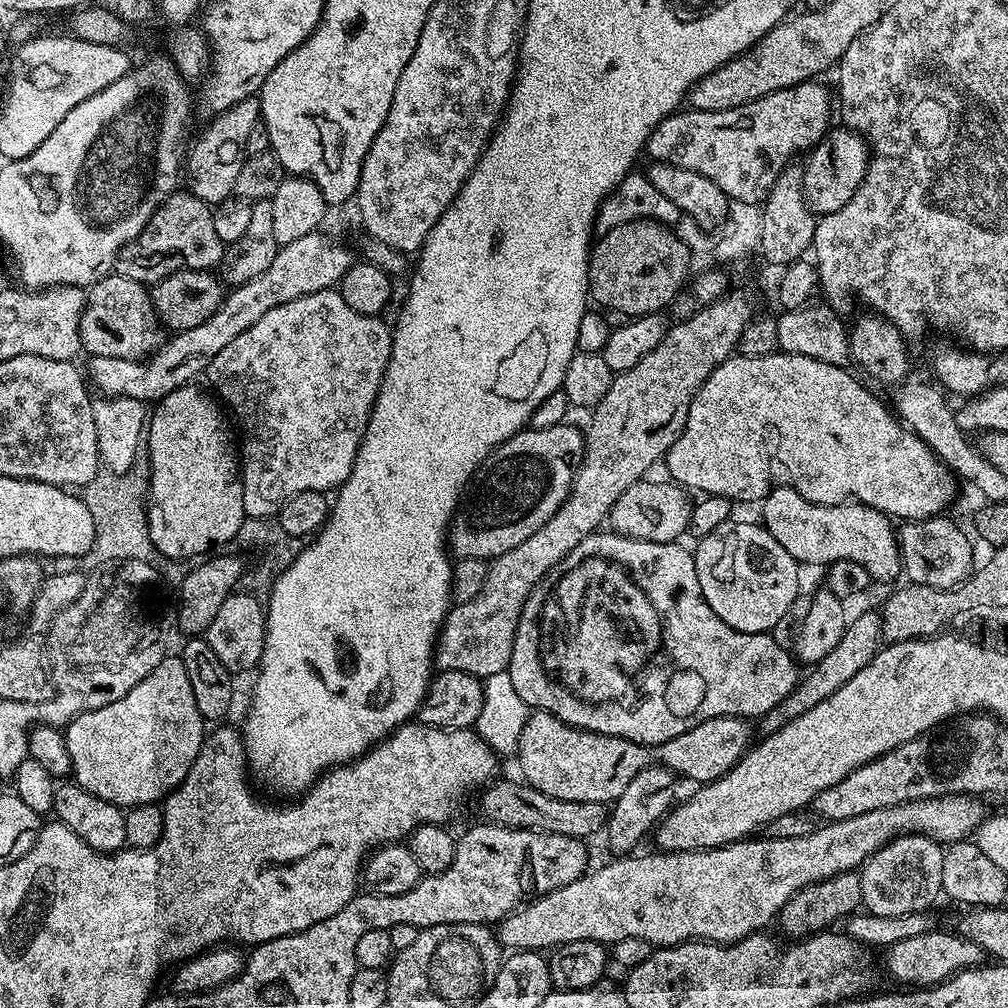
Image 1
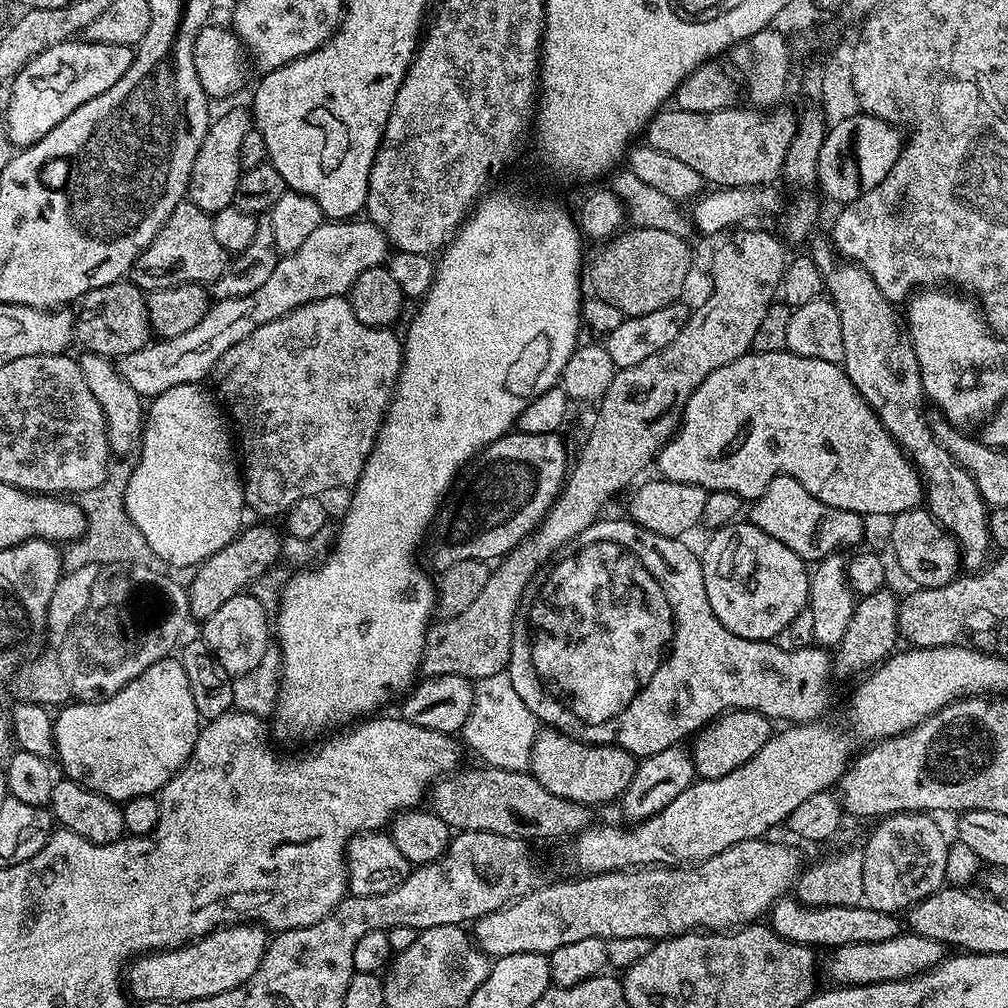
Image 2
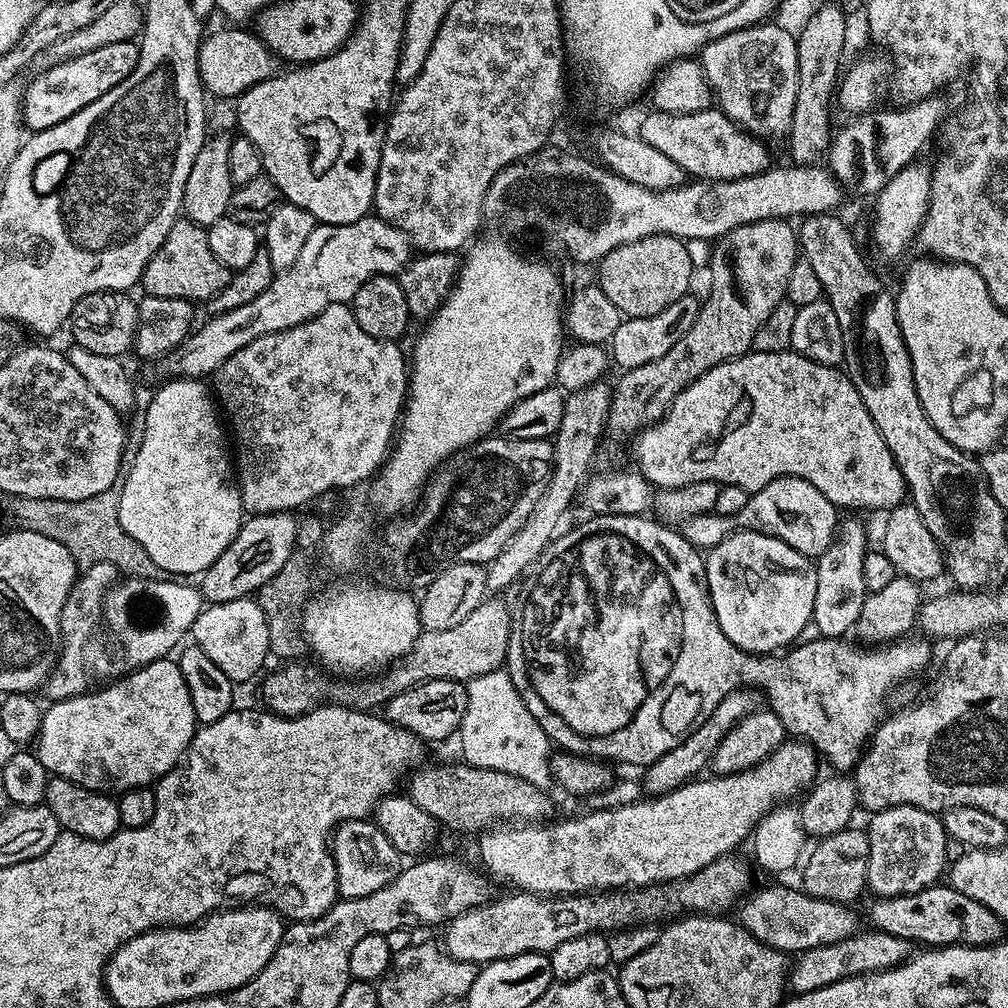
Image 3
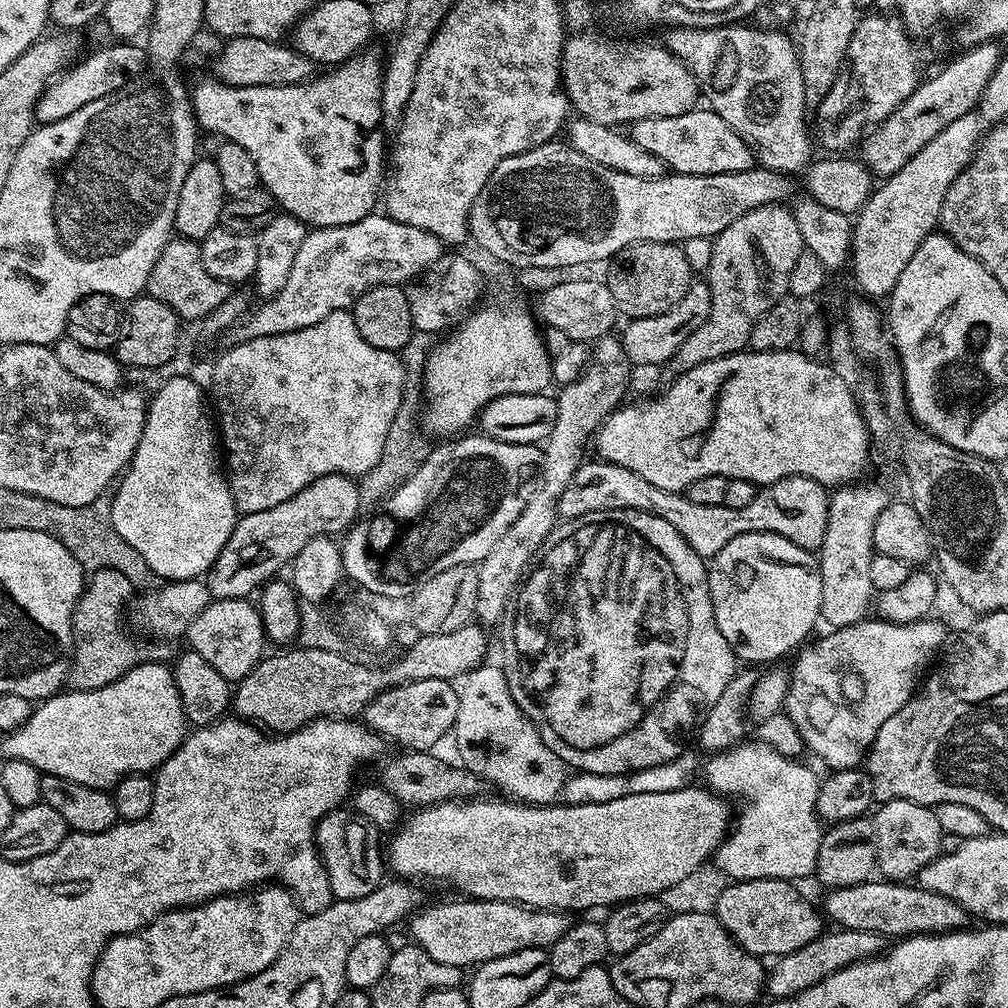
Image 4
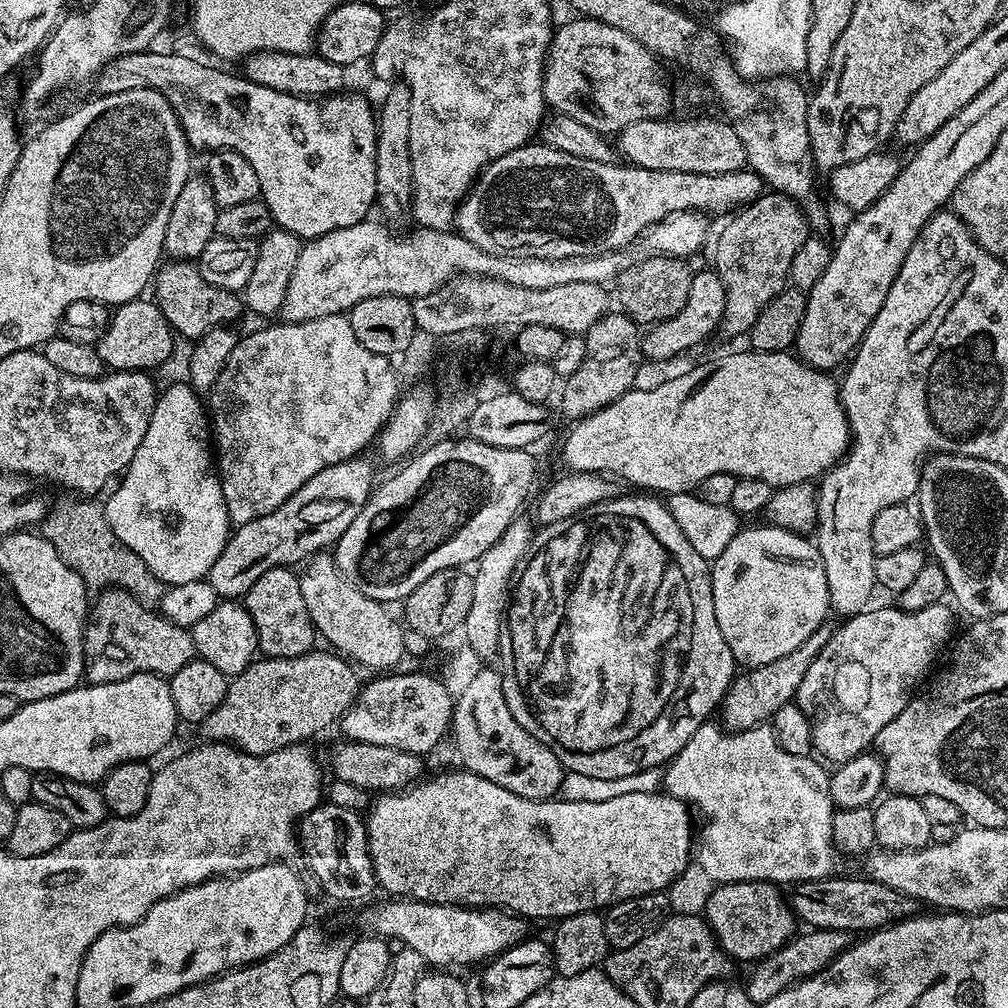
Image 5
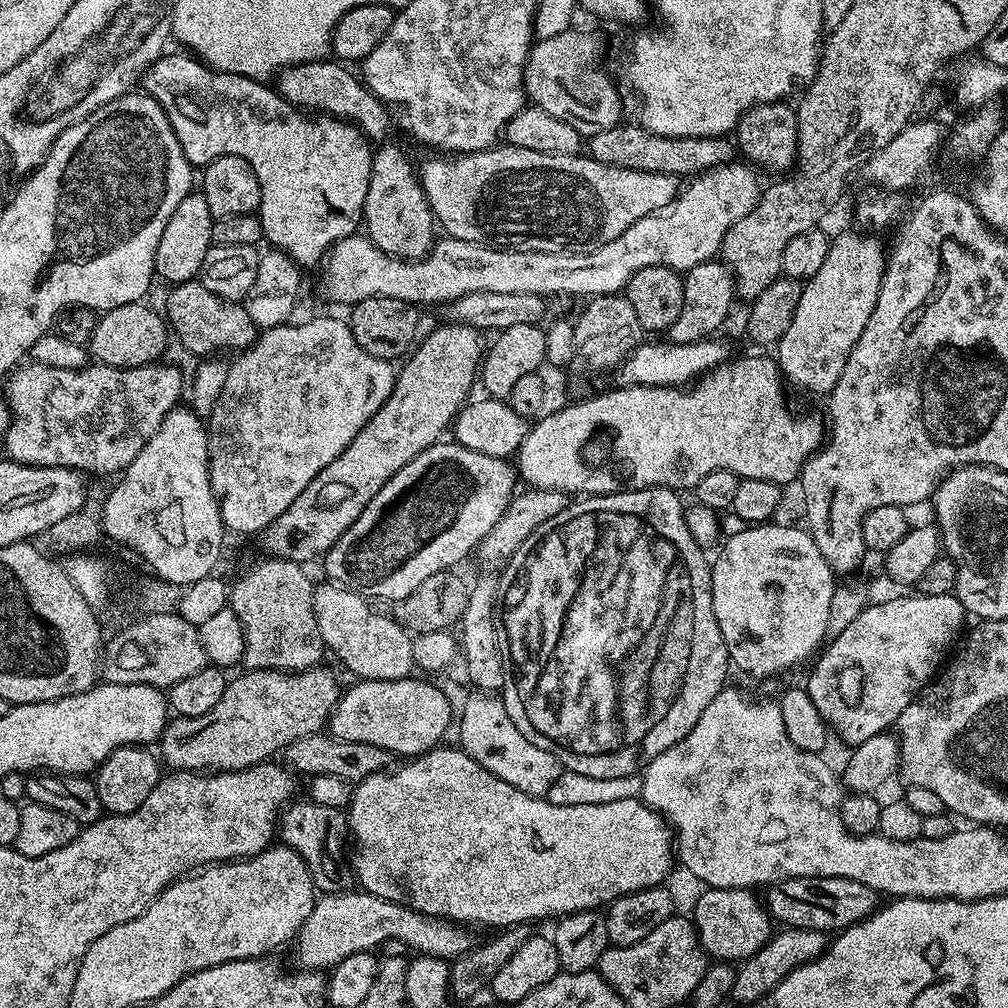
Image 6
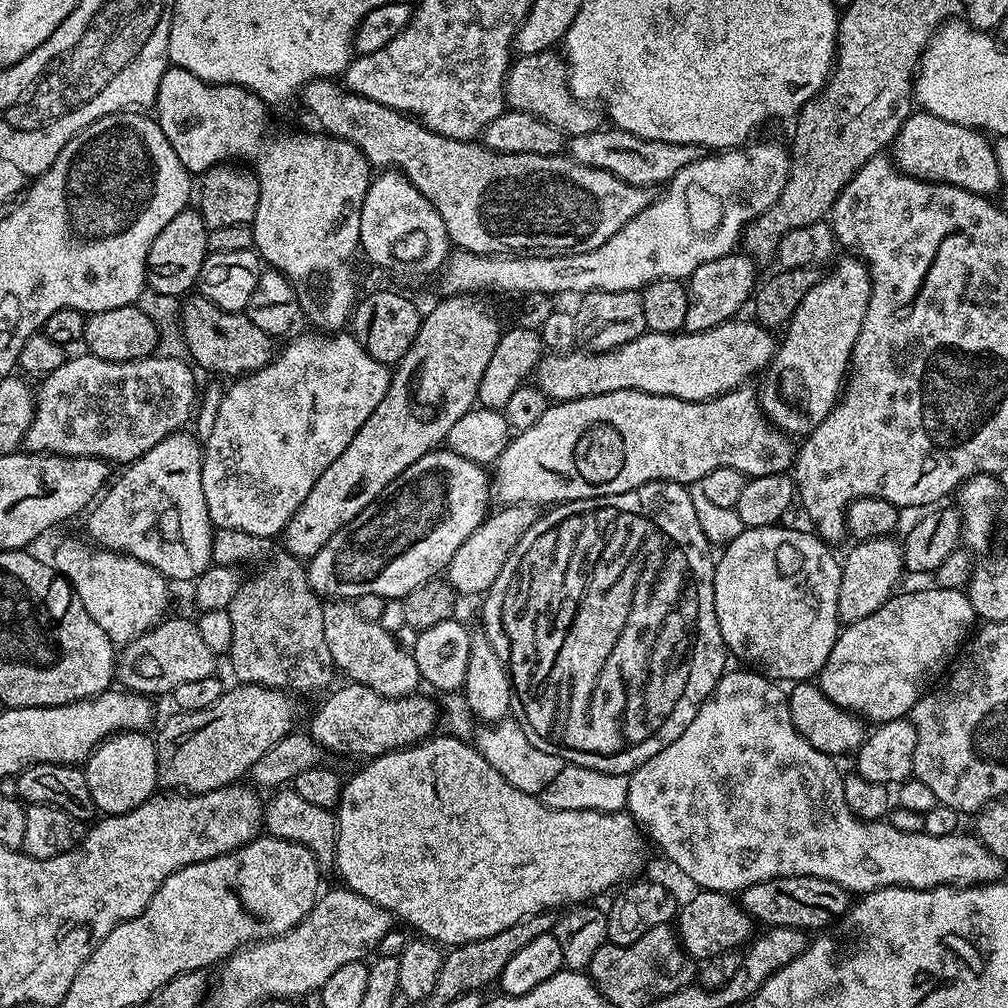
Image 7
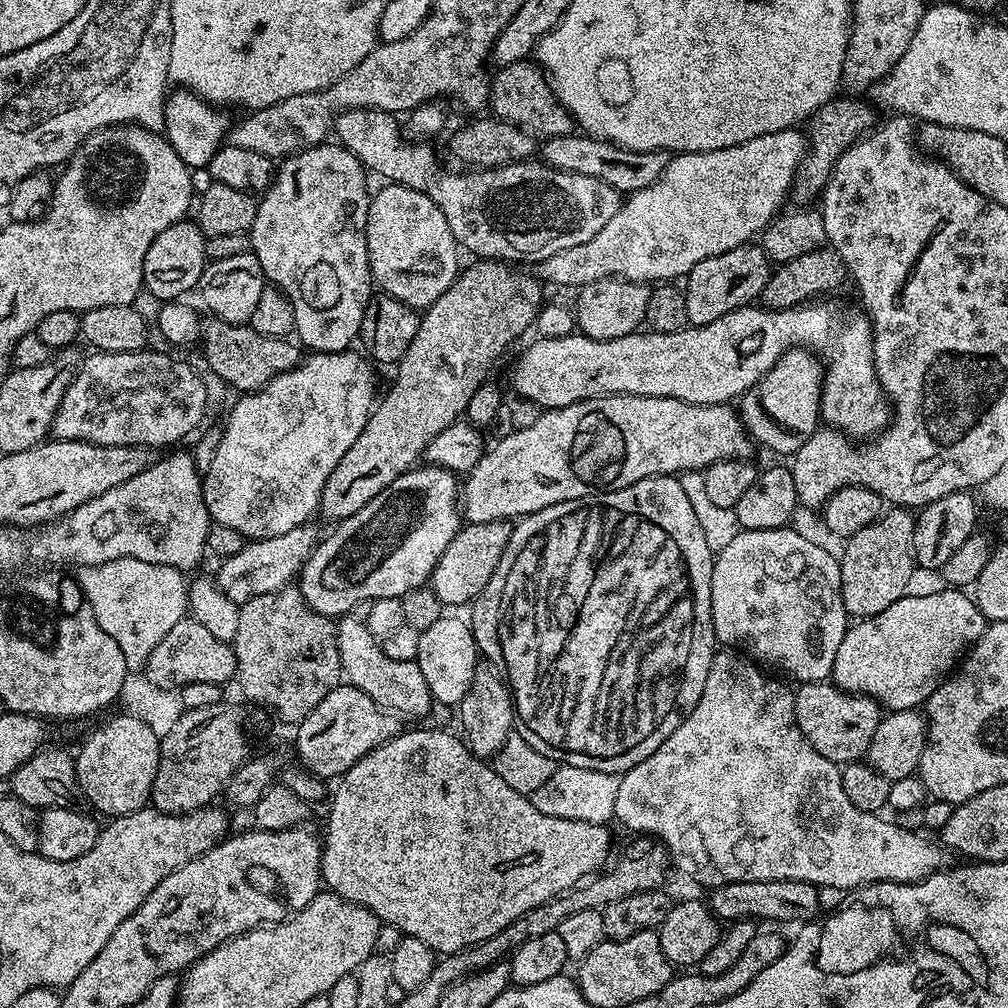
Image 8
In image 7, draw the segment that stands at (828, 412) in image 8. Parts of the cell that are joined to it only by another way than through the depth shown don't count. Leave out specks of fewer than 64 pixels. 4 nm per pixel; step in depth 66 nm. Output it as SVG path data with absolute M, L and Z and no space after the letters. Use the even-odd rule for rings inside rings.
M733 318L726 321L724 324L714 326L710 330L702 330L701 332L650 332L645 331L644 335L634 338L625 344L619 344L617 348L612 348L609 352L590 352L587 350L571 350L563 354L548 354L541 359L540 363L536 365L534 373L534 384L549 401L559 402L561 400L577 400L578 398L586 398L587 396L597 396L598 394L610 394L614 390L634 390L635 392L645 392L646 394L654 394L655 396L673 396L679 400L709 400L715 396L722 395L723 392L728 392L731 388L739 388L752 375L763 373L768 367L768 363L772 361L772 356L776 352L778 343L777 337L769 329L764 328L761 324L753 322L751 319L740 320L741 318Z

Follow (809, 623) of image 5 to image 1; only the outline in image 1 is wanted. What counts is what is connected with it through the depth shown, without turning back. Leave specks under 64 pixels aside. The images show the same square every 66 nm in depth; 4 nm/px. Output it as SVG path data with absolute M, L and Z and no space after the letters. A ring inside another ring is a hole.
M732 519L718 526L718 530L699 537L697 544L700 545L694 548L694 555L698 586L702 586L702 594L710 610L714 610L722 622L734 626L734 630L771 633L772 627L791 610L792 603L800 592L801 569L797 560L786 554L786 550L782 550L782 546L778 546L778 542L774 542L772 535L760 524L743 524Z

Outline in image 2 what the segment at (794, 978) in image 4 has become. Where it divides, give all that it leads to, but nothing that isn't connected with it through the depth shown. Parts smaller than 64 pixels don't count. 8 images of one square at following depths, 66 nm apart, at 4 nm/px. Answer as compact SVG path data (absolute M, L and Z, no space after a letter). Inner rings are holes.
M911 930L886 942L858 942L850 946L831 949L827 953L828 961L823 961L822 972L829 976L836 986L853 984L881 984L895 980L909 980L937 968L946 958L945 945L934 938L914 934Z

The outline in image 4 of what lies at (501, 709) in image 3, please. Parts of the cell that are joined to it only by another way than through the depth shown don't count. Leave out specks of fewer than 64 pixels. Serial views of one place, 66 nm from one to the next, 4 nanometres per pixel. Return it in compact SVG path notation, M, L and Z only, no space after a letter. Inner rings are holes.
M491 662L480 665L467 676L463 677L459 687L458 718L452 731L452 739L460 756L459 763L480 777L483 781L498 784L506 790L507 795L521 803L547 806L553 803L562 793L567 779L566 766L556 754L542 741L537 728L530 722L528 716L522 714L521 708L514 702L510 694L507 673L502 667Z

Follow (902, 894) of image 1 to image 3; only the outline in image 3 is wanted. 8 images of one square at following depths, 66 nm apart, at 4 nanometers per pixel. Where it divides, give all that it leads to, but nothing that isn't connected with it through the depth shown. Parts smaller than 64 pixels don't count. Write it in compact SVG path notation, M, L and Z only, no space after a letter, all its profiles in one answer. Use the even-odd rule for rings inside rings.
M907 804L875 812L870 819L866 826L870 842L867 882L875 897L917 893L939 883L948 866L950 841L944 821L937 813Z

